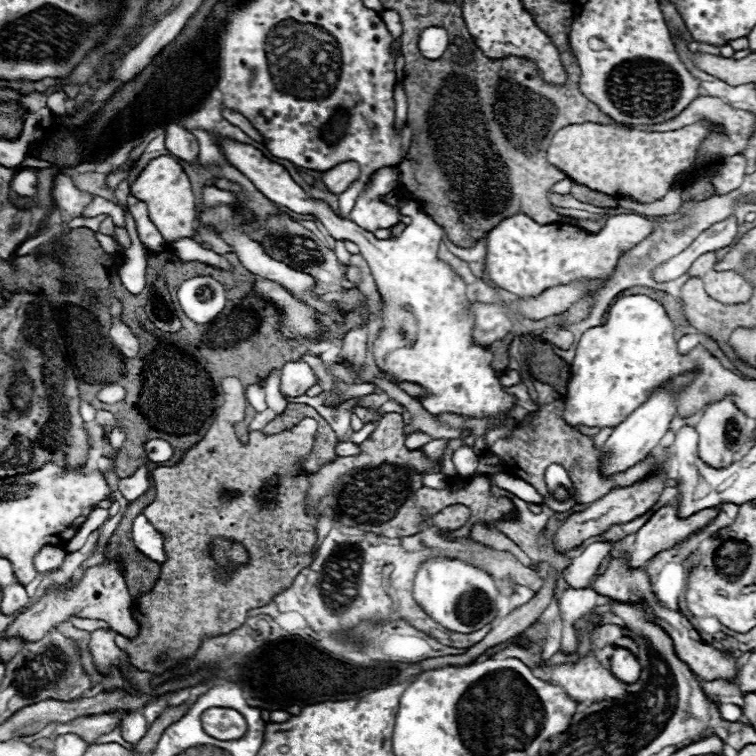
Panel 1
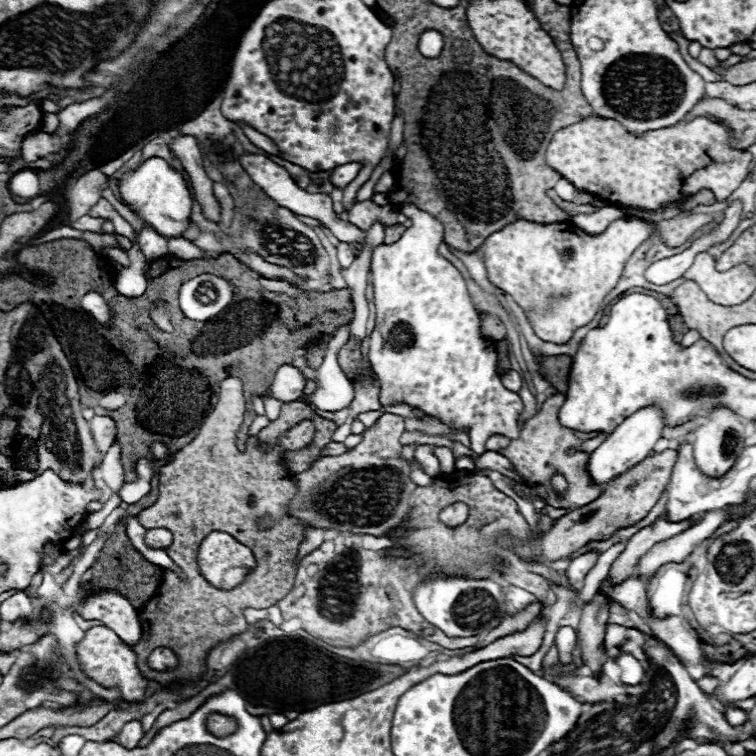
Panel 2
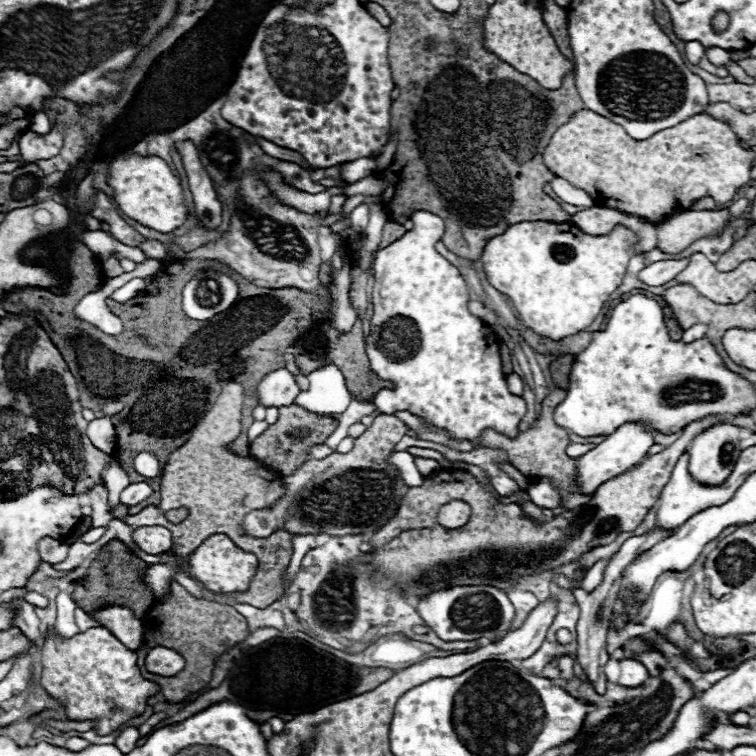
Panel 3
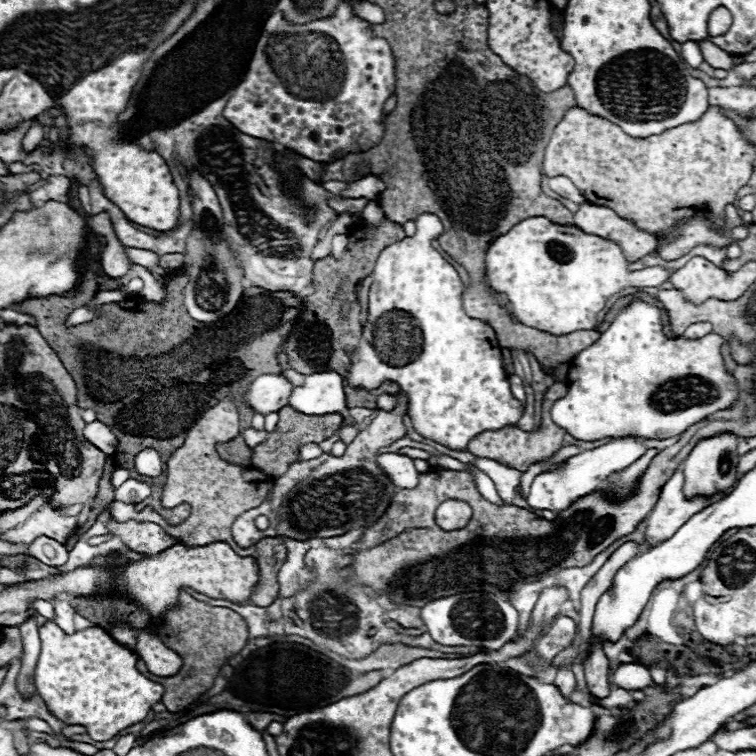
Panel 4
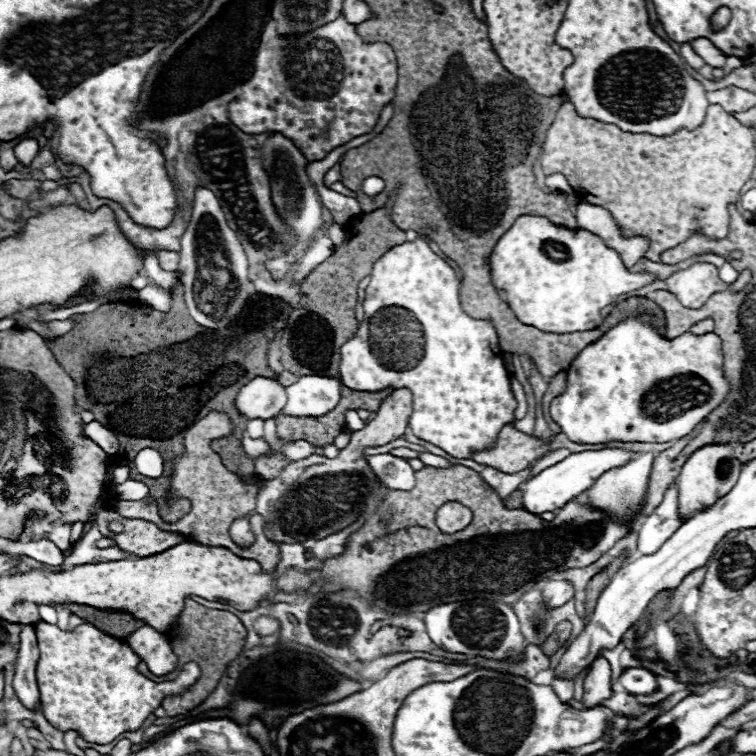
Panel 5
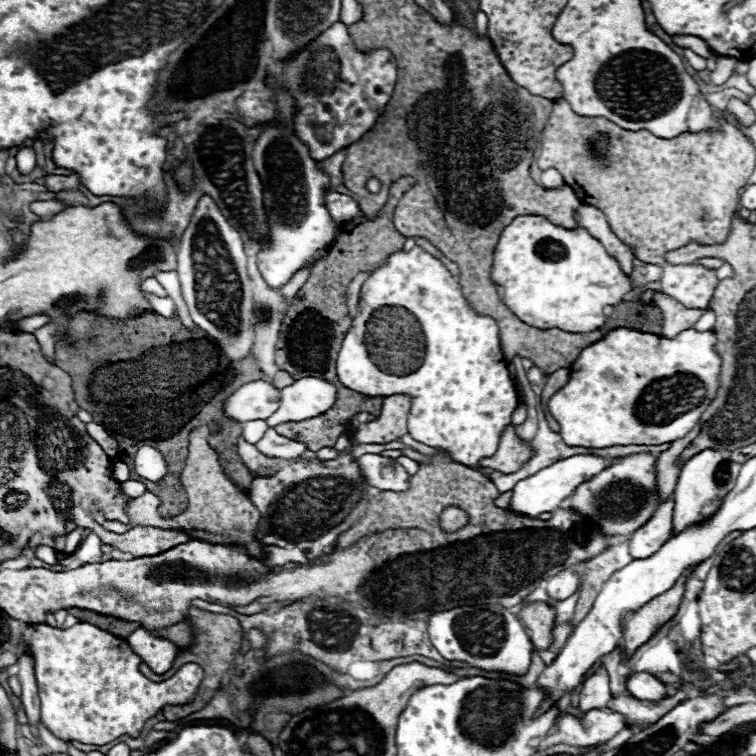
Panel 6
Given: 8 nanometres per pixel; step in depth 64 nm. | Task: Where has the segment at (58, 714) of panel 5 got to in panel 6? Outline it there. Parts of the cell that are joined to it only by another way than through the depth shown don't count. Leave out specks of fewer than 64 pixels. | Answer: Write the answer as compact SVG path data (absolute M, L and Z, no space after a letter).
M88 622L66 630L48 624L28 626L18 644L18 654L24 650L26 640L36 656L34 676L40 694L42 722L62 740L102 746L122 734L140 736L144 722L156 716L166 704L192 700L204 676L198 664L184 664L170 680L160 684L152 682L138 670L140 658L130 650L126 640Z

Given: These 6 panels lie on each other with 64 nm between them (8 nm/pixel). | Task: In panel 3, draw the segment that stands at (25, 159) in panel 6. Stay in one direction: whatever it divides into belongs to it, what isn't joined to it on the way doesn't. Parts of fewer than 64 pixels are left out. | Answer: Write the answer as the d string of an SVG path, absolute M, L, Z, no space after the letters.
M38 112L34 116L34 120L32 120L32 124L30 124L28 130L36 132L36 134L48 134L52 130L52 118L48 114L44 114L44 112Z

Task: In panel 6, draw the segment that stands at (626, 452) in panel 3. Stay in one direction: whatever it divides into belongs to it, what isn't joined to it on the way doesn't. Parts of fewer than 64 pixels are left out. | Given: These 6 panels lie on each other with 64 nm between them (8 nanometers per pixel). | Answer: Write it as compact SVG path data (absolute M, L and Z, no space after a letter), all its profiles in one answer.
M578 454L578 456L570 456L570 458L564 458L564 460L558 460L546 468L542 468L540 472L536 472L534 476L530 478L524 478L520 480L516 486L514 486L514 496L512 496L512 502L510 502L510 510L512 512L518 512L518 514L526 514L526 516L538 516L538 514L544 514L544 512L554 512L556 508L560 508L560 504L572 496L576 492L576 488L590 480L592 476L596 476L598 472L602 472L606 466L610 466L616 458L604 458L604 456L594 456L594 454Z

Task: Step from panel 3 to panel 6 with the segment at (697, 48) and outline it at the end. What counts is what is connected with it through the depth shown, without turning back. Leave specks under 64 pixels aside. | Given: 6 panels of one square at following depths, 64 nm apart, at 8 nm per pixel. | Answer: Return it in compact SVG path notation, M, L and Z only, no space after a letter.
M684 48L684 58L686 58L686 62L688 62L694 70L704 70L704 68L706 68L706 60L704 60L702 56L694 54L694 52L688 50L688 48Z

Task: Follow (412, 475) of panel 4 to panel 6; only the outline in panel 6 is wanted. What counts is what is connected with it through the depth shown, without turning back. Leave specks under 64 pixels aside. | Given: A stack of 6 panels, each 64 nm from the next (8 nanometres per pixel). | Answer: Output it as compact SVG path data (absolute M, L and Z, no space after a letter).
M364 454L358 464L366 476L366 482L380 490L400 492L410 486L410 474L394 458L384 458L380 454Z

